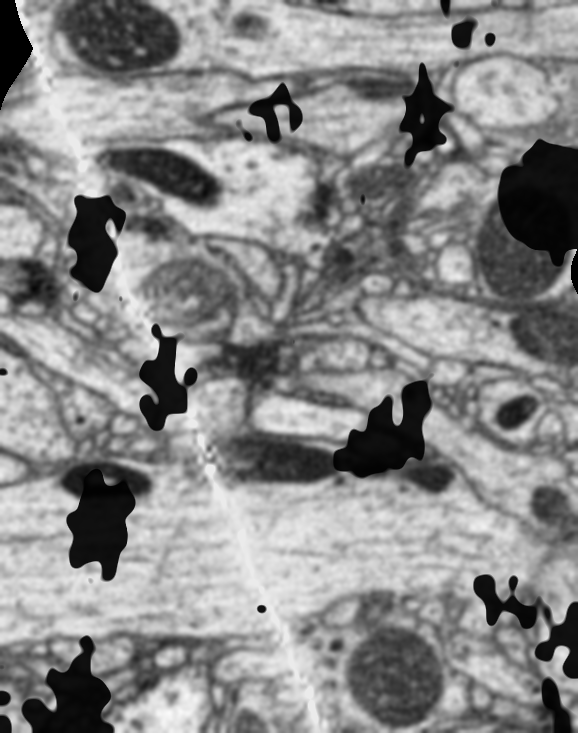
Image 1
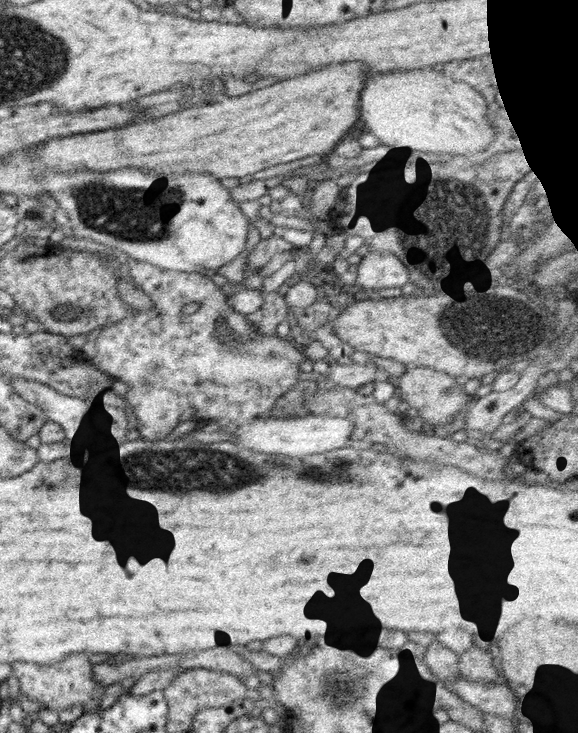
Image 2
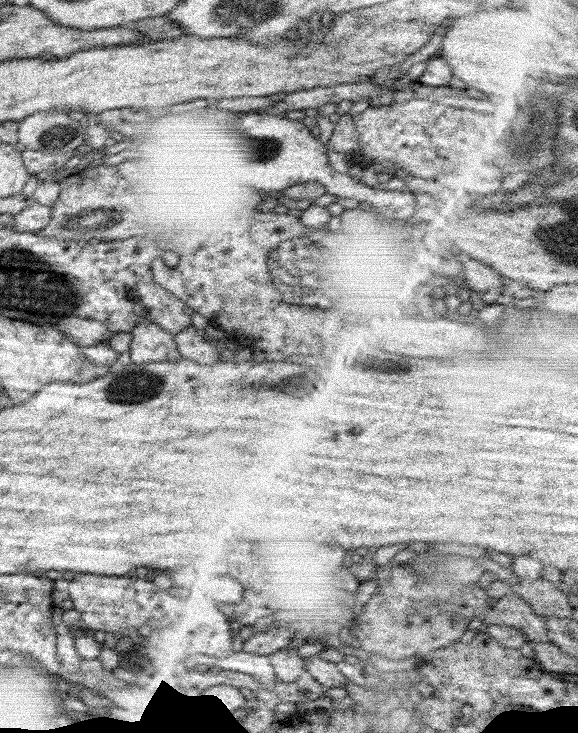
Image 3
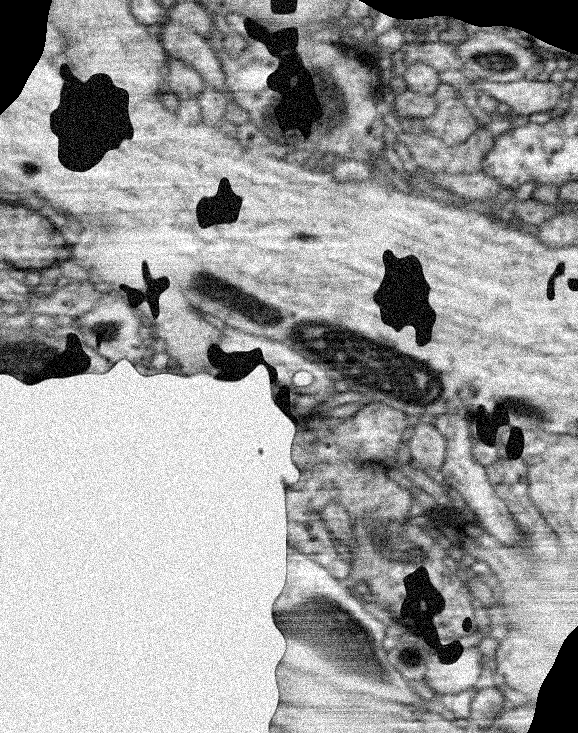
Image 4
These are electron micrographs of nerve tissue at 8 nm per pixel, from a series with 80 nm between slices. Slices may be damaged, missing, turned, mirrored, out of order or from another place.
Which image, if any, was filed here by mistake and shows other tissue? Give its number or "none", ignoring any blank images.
none

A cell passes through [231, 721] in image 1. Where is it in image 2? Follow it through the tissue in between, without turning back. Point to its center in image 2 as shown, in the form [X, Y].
[208, 725]

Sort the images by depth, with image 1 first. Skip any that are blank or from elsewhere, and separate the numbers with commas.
1, 4, 2, 3

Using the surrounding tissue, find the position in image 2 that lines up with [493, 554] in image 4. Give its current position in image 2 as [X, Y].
[0, 344]

